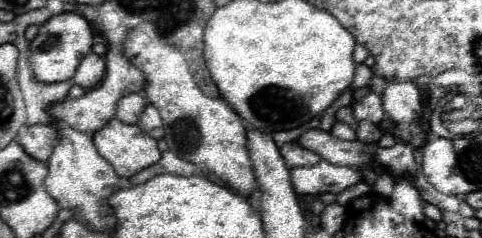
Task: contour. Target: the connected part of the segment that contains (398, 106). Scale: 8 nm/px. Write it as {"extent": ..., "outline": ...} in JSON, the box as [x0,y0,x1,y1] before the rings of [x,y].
{"extent":[383,81,421,125],"outline":[[[391,81],[383,91],[383,109],[393,123],[411,125],[421,117],[421,89],[413,81]]]}

